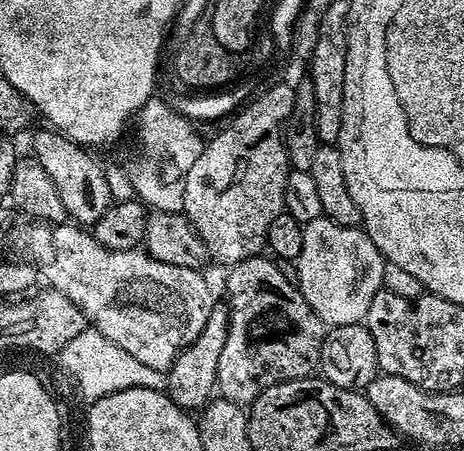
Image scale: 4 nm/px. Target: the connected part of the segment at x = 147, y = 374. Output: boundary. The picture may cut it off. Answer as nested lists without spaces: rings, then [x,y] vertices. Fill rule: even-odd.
[[[85,327],[82,335],[74,335],[70,343],[60,350],[58,360],[64,364],[64,369],[76,380],[76,385],[80,388],[80,393],[88,403],[105,397],[118,391],[127,389],[159,389],[167,390],[168,378],[165,370],[146,367],[146,363],[138,363],[134,355],[122,351],[106,335],[102,335],[98,330]]]

